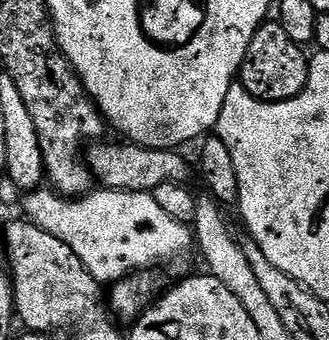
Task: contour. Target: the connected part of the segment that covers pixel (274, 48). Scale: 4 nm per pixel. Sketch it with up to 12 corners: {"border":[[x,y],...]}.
{"border":[[280,21],[247,47],[239,84],[259,101],[305,90],[310,58]]}

